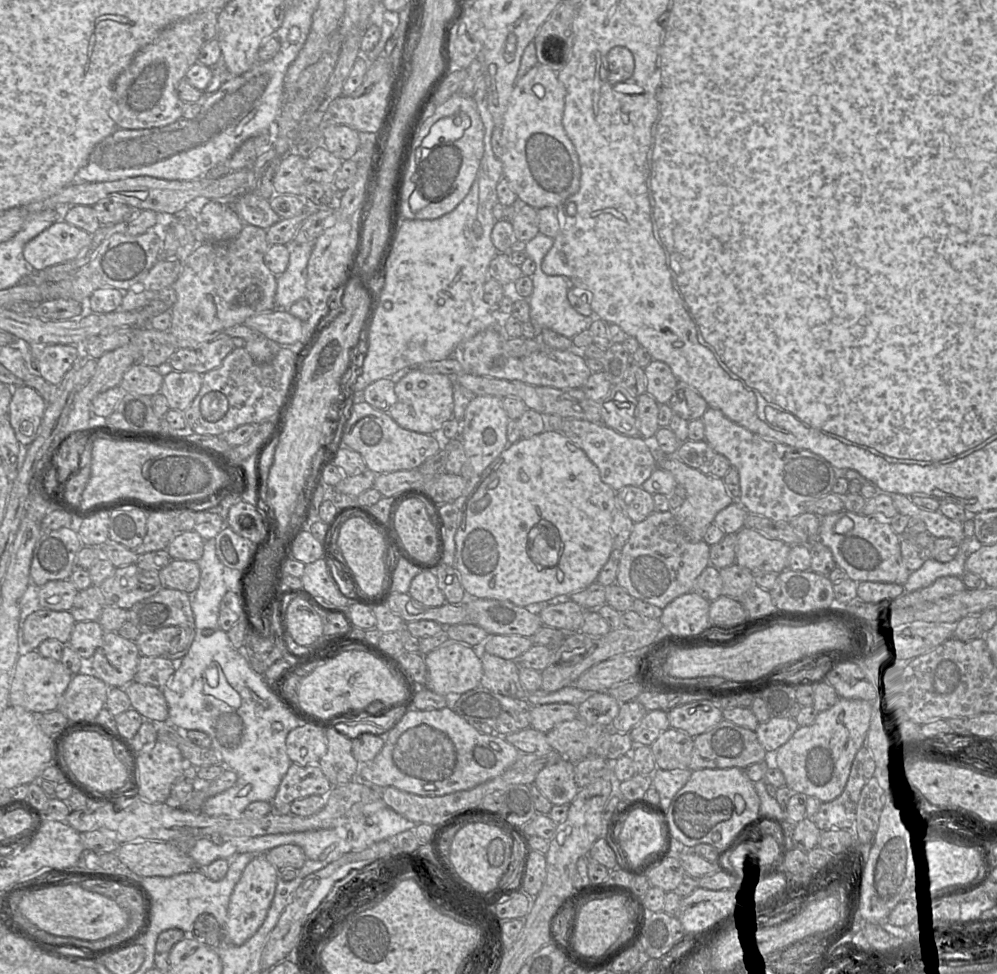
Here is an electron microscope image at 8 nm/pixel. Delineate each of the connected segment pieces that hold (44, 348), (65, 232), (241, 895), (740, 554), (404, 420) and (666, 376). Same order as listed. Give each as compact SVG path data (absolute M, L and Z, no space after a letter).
M30 345L39 374L50 384L58 386L64 375L78 361L76 345Z
M60 219L27 242L23 256L30 269L38 272L76 258L91 239L90 233Z
M265 854L255 856L246 866L235 886L228 905L228 914L224 925L224 936L236 946L249 940L264 923L274 899L278 882L278 869L272 865Z
M743 527L736 533L736 561L755 573L781 573L788 569L791 546L761 532Z
M411 370L395 384L396 403L389 415L402 428L417 433L438 435L443 425L453 418L455 381L448 375Z
M652 360L645 368L646 392L658 404L668 404L678 383L671 368L662 361Z

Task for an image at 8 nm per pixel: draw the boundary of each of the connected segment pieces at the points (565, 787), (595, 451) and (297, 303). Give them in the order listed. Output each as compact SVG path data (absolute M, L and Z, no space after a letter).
M561 759L538 773L534 785L553 805L569 805L578 794L575 763Z
M564 419L561 432L597 466L601 480L614 491L625 486L637 486L651 476L658 467L658 455L653 443L638 436L627 436L606 426L580 419Z
M314 242L300 245L288 244L290 260L284 273L277 277L275 304L277 309L287 310L294 317L307 322L312 307L306 298L307 266Z

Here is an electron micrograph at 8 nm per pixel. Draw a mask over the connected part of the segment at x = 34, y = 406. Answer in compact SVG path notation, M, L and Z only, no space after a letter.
M12 387L8 418L18 442L28 447L36 438L46 410L46 401L32 387Z

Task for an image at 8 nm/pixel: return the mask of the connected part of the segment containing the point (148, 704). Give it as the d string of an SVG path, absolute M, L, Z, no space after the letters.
M133 681L124 690L131 701L131 707L137 710L144 720L169 722L163 688Z

